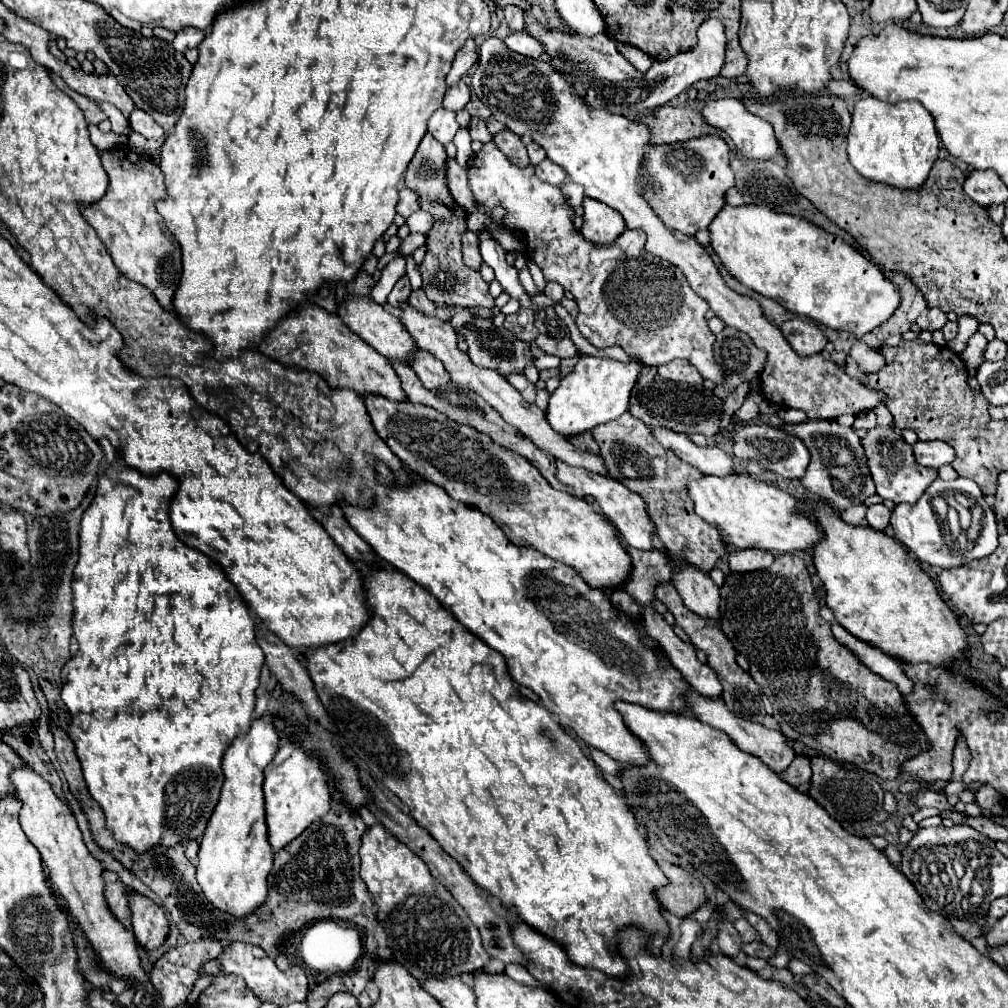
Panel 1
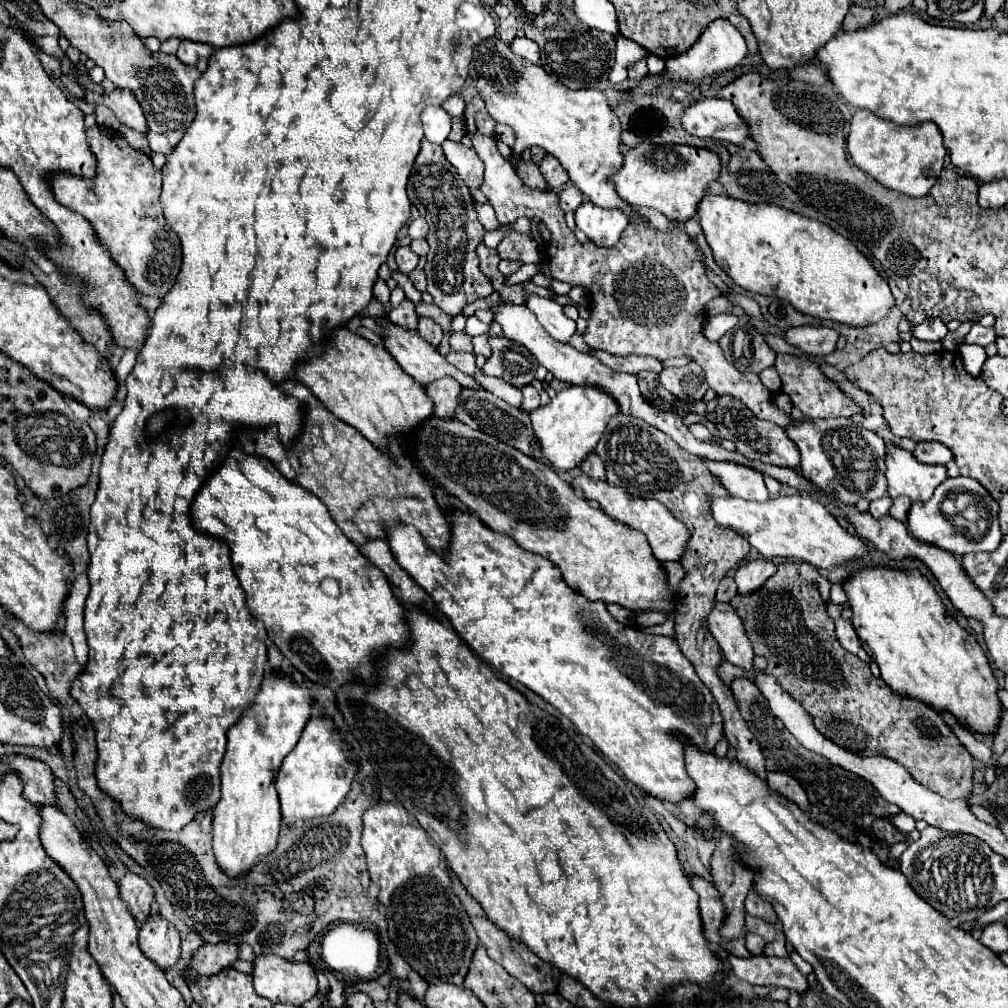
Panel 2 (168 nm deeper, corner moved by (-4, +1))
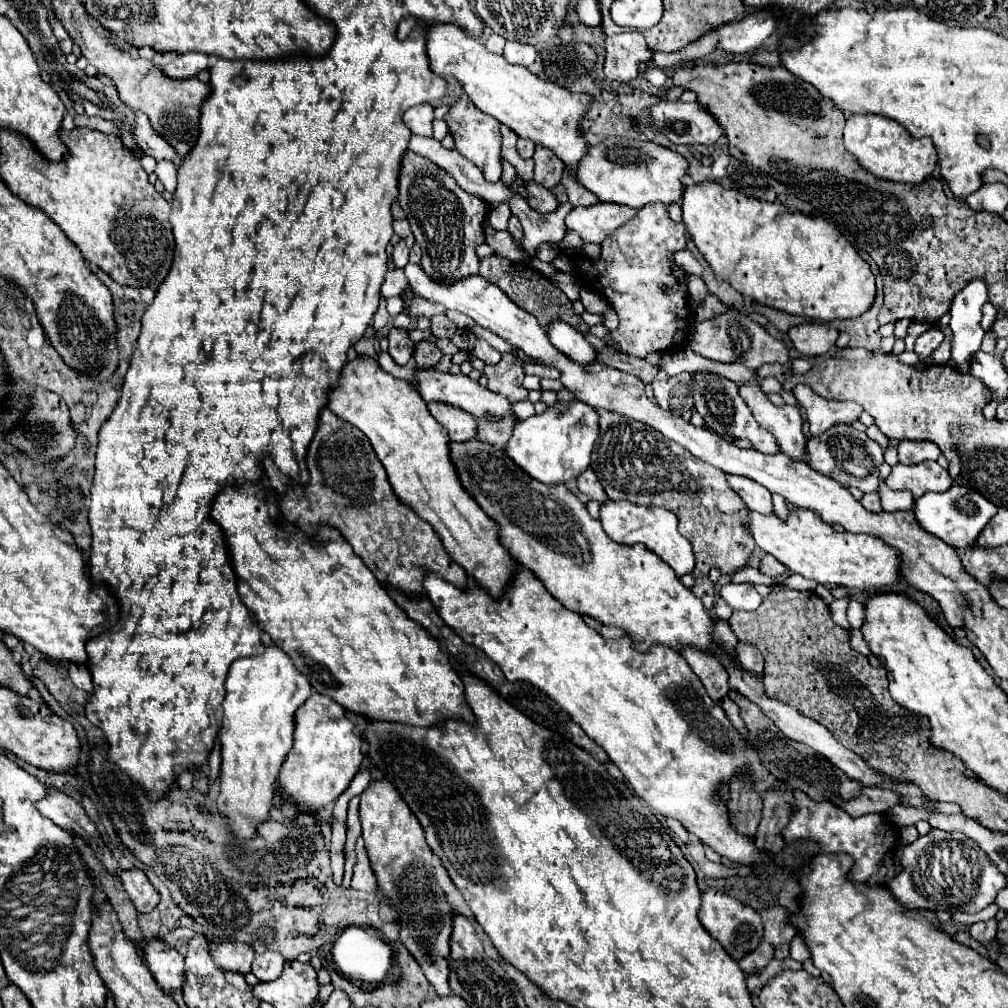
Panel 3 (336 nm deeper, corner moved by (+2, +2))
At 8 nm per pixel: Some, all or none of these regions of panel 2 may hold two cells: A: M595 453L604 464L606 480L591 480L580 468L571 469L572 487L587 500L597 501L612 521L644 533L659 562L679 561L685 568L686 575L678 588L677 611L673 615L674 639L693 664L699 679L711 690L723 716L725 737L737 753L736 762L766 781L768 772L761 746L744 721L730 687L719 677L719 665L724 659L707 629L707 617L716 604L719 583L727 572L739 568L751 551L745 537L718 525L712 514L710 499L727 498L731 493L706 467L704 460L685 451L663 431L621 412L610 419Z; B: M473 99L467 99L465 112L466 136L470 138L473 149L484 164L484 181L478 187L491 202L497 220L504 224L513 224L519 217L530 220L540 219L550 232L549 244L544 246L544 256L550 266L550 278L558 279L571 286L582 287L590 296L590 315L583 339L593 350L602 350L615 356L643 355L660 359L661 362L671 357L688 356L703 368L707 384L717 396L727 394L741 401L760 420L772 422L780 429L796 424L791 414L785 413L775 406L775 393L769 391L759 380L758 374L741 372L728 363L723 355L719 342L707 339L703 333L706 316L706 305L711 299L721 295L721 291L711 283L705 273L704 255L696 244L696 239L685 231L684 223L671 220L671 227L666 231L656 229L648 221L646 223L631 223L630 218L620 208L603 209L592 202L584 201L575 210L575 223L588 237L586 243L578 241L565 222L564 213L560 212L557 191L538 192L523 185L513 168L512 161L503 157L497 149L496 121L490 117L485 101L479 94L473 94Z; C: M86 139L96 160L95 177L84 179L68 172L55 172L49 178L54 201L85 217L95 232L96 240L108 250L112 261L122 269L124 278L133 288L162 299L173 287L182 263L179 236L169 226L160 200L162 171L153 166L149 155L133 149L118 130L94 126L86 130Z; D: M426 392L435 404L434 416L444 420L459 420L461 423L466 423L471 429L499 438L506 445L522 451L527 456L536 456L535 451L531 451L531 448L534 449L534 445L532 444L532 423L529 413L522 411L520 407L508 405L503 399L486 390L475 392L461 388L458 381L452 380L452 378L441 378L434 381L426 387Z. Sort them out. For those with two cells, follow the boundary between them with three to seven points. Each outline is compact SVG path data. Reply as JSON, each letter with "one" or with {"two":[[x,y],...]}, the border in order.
{"A":{"two":[[606,480],[633,496],[658,500],[684,524],[689,535],[680,562]]},"B":{"two":[[629,221],[618,239],[611,246],[599,246],[592,241],[589,242]]},"C":"one","D":{"two":[[462,388],[455,408],[456,419]]}}

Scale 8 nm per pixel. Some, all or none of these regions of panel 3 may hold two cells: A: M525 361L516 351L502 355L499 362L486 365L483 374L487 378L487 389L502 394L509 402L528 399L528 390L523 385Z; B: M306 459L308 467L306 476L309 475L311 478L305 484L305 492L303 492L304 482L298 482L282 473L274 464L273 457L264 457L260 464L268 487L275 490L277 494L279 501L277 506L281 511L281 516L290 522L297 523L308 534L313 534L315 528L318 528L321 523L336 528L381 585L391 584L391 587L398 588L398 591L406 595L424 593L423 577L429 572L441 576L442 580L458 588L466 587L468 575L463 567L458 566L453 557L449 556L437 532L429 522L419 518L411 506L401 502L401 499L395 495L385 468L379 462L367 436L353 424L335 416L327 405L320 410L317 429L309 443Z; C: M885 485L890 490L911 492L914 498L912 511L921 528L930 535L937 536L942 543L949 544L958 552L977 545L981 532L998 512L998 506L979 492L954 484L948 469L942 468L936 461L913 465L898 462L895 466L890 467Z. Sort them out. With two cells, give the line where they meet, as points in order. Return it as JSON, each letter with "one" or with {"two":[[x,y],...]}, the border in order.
{"A":"one","B":"one","C":{"two":[[954,484],[943,491],[926,491],[914,499]]}}

